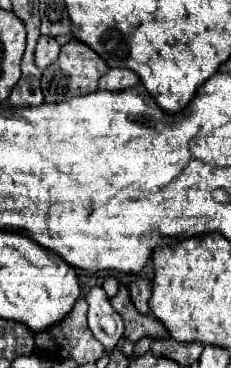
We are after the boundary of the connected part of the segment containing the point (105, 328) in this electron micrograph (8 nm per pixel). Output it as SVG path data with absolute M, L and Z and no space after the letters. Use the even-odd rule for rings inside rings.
M92 287L86 295L88 303L88 327L94 337L104 345L106 351L112 351L124 333L124 323L120 315L112 309L106 293L102 287Z

